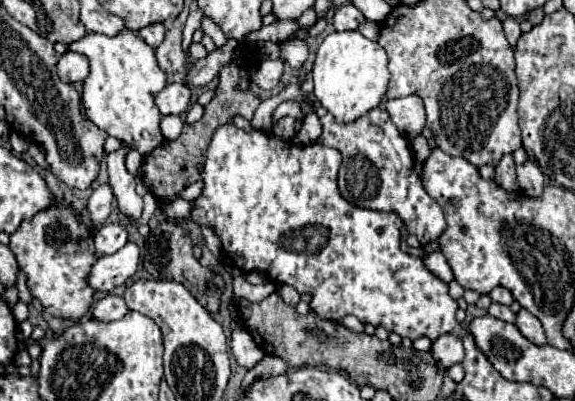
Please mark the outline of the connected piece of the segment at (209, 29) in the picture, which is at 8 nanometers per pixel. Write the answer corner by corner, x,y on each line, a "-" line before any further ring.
202,17
200,29
202,29
206,35
210,35
210,37
214,39
216,47
222,47
222,45
224,45
224,35
222,35
222,31
216,27
216,23
214,23
210,17

